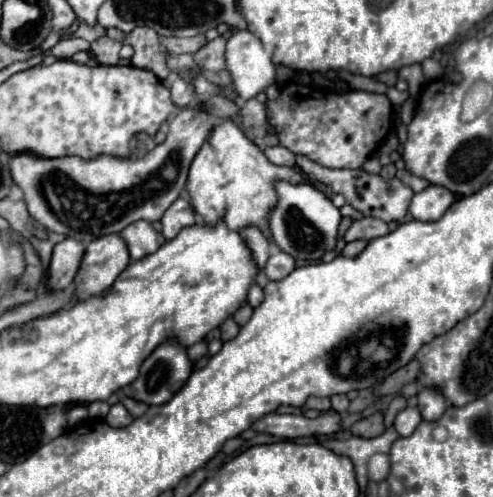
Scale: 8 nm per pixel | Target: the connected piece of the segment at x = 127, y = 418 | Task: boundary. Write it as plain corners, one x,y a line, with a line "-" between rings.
117,403
117,405
111,407
111,411
109,411
109,415
107,415
105,421
111,427
127,427
133,421
133,417
127,413
127,409
121,403

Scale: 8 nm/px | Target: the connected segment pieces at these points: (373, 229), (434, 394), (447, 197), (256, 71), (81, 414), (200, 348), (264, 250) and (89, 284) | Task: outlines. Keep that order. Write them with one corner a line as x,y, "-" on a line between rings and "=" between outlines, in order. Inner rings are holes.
363,217
363,219
357,219
351,223
351,227
345,231
343,239
345,243
351,243
355,239
377,239
377,237
383,237
385,233
389,233
389,225
381,219
375,219
375,217
=
421,389
417,399
421,417
425,421
437,421
437,417
441,417
441,413
447,409
447,401
437,389
=
429,185
421,193
413,195
409,213
419,221
437,221
437,217
441,217
441,213
445,213
453,201
455,195
449,189
441,185
=
247,29
231,35
225,59
235,91
245,101
261,91
267,91
267,87
275,83
277,67
273,65
271,55
263,49
261,39
=
75,405
75,407
71,407
69,413
67,413
67,419
69,419
69,425
77,425
77,423
85,421
85,419
87,419
87,409
85,409
85,405
=
201,341
201,343
195,343
193,347
189,347
187,349
187,355
189,355
189,361
195,365
203,355
207,353
207,343
205,341
=
247,227
239,235
245,241
245,245
251,249
251,255
253,255
253,261
257,263
257,267
263,269
265,263
267,263
267,259
269,259
269,241
261,233
261,229
=
119,233
93,239
87,245
79,273
75,277
77,295
101,295
107,291
119,273
129,265
129,249

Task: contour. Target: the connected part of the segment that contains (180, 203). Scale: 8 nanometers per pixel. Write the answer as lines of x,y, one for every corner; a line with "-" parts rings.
177,199
167,211
165,215
161,217
161,223
163,223
163,237
167,241
171,241
173,237
177,237
177,233
185,227
191,227
195,225
195,215
193,215
193,209
191,205
185,201
185,199

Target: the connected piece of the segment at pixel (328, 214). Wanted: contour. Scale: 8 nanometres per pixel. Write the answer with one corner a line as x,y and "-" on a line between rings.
285,181
277,183
279,205
269,215
269,227
273,233
273,243
295,259
321,261
327,251
333,251
337,243
337,229
341,221
339,209
313,185
291,185

